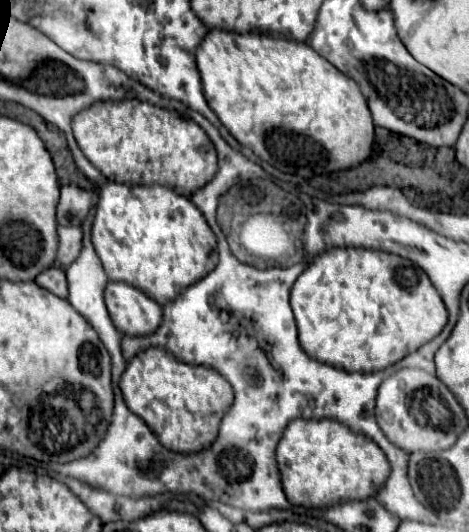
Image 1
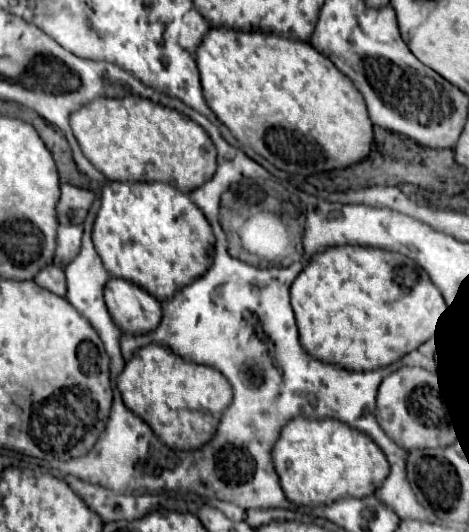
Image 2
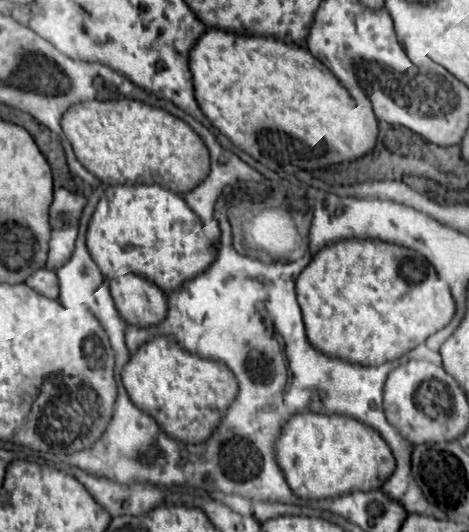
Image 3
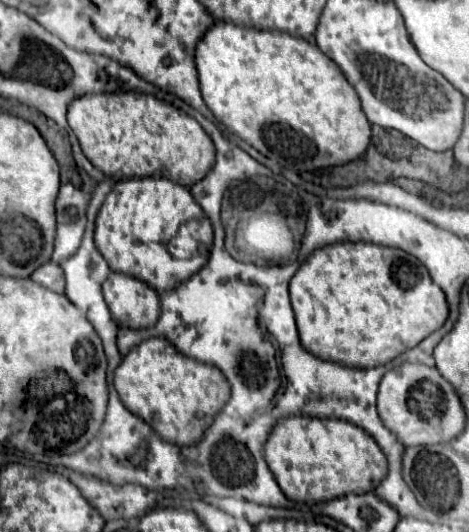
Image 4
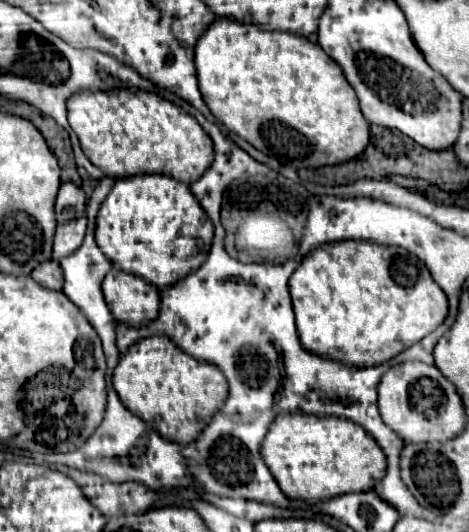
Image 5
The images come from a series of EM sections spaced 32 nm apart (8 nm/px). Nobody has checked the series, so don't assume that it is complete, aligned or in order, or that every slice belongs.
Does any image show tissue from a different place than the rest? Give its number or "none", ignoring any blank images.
none

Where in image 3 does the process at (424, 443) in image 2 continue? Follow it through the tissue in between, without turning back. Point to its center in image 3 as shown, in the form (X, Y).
(426, 404)

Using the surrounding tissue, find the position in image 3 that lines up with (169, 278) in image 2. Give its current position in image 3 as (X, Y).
(176, 274)

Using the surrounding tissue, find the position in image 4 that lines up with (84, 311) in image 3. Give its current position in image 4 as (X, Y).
(77, 315)

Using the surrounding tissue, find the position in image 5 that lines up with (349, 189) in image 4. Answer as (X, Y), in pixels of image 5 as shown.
(349, 189)

